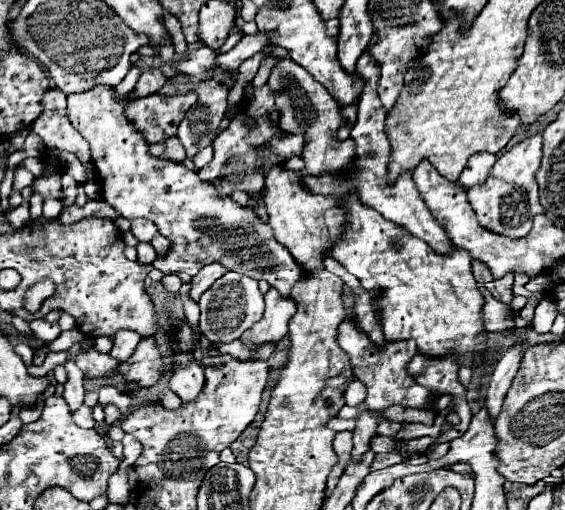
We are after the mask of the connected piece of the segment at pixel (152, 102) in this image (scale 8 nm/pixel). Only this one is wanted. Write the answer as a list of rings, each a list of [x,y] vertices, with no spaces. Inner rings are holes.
[[[193,90],[177,96],[163,96],[155,92],[133,100],[125,114],[129,114],[129,120],[133,120],[137,130],[145,134],[149,144],[165,142],[167,136],[177,134],[177,126],[185,116],[185,110],[189,110],[195,102],[197,94]]]

